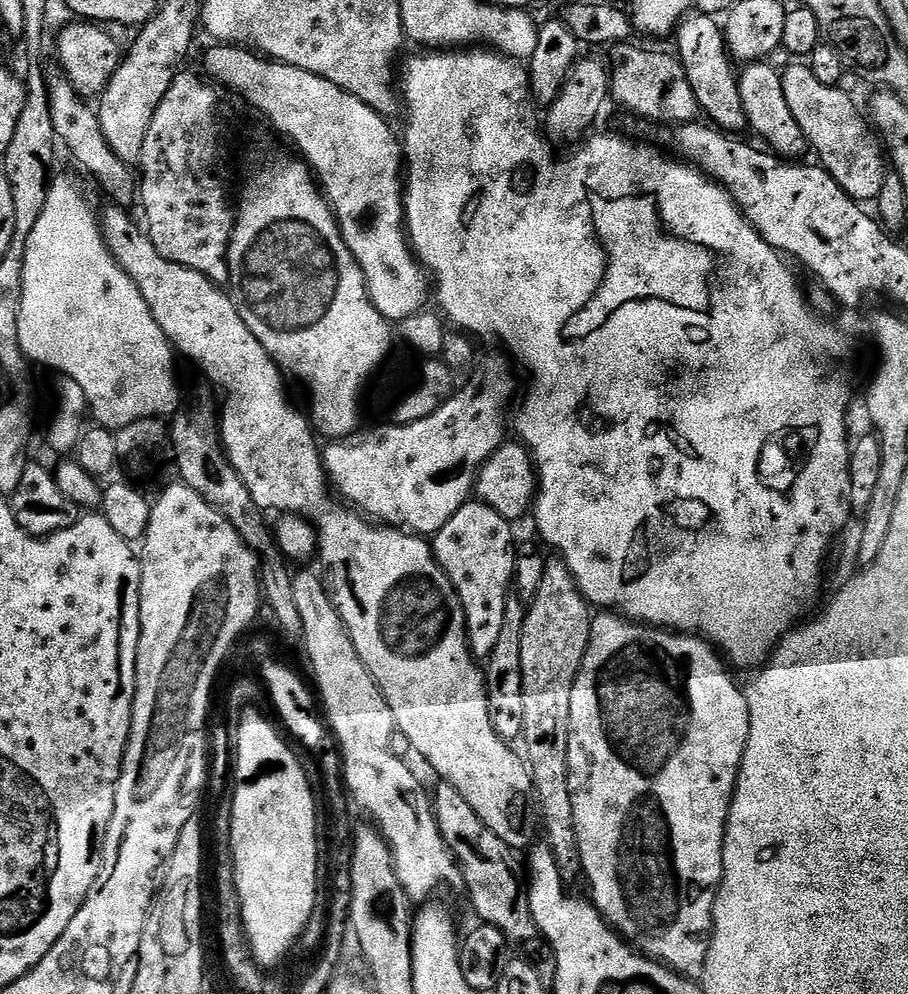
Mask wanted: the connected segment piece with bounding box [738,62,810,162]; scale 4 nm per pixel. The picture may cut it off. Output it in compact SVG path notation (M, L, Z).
M757 62L743 65L739 73L740 93L742 94L742 106L746 110L749 129L757 132L763 143L775 155L788 162L796 162L801 159L804 151L808 152L810 145L801 126L795 121L783 97L782 76L779 71L771 68L771 63Z

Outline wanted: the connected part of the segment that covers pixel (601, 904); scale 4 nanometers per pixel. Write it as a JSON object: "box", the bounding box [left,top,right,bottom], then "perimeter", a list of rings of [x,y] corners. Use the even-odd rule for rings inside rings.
{"box":[568,610,750,978],"perimeter":[[[604,610],[592,617],[592,629],[590,630],[590,642],[584,655],[584,661],[580,667],[578,678],[574,682],[574,694],[570,694],[570,730],[568,731],[568,777],[570,778],[570,802],[574,806],[574,826],[576,827],[576,837],[580,847],[580,862],[583,875],[588,875],[588,884],[592,887],[591,903],[595,904],[600,915],[603,916],[607,924],[612,925],[637,952],[650,957],[651,960],[659,960],[662,964],[667,964],[669,968],[679,972],[680,975],[689,978],[696,978],[703,973],[704,963],[708,957],[708,941],[712,939],[712,911],[716,905],[716,892],[720,888],[720,883],[724,877],[724,863],[722,854],[724,853],[724,831],[728,825],[728,815],[732,805],[732,795],[736,792],[736,780],[740,776],[740,763],[744,757],[744,751],[750,738],[750,710],[748,709],[747,695],[728,677],[728,672],[724,669],[725,661],[718,655],[717,649],[713,647],[707,639],[696,634],[681,634],[675,630],[665,630],[660,626],[649,626],[643,622],[637,622],[631,618],[625,618],[620,614],[613,614]]]}

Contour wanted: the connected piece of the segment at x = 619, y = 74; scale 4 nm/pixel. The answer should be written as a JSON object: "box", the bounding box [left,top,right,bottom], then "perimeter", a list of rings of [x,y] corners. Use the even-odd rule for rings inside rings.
{"box":[606,42,698,126],"perimeter":[[[632,42],[611,45],[609,52],[612,53],[606,56],[612,78],[611,99],[629,108],[634,115],[656,124],[679,126],[695,121],[698,116],[696,99],[684,76],[683,63],[675,55],[667,56],[664,52],[651,52],[634,45]]]}

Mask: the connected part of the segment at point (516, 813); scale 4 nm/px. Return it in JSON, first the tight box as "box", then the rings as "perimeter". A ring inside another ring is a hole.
{"box":[102,206,534,850],"perimeter":[[[112,206],[109,209],[109,212],[105,216],[102,216],[104,241],[108,244],[108,249],[111,250],[114,259],[122,266],[122,270],[138,286],[142,298],[146,298],[146,306],[150,306],[150,314],[154,314],[154,322],[158,322],[162,334],[166,334],[168,341],[173,344],[175,351],[183,359],[185,356],[186,359],[193,360],[214,383],[221,384],[224,387],[224,413],[219,413],[218,416],[220,436],[224,439],[224,452],[230,458],[234,470],[238,470],[238,474],[242,478],[246,490],[250,490],[252,501],[259,508],[265,510],[271,510],[273,508],[276,512],[295,514],[297,517],[307,521],[314,529],[315,535],[318,537],[320,560],[328,567],[326,580],[330,585],[332,605],[338,610],[338,614],[348,631],[348,637],[354,642],[354,650],[358,650],[358,658],[362,658],[366,670],[372,675],[374,682],[380,687],[380,692],[386,698],[386,702],[394,714],[394,722],[398,731],[408,737],[413,751],[418,756],[420,754],[434,768],[435,772],[440,776],[438,778],[441,781],[454,786],[462,794],[462,798],[465,798],[466,802],[470,803],[470,807],[478,814],[482,822],[490,827],[490,830],[493,830],[494,834],[502,839],[502,842],[506,842],[513,850],[521,850],[520,848],[524,848],[523,850],[529,849],[533,843],[532,832],[529,826],[526,825],[528,808],[532,806],[531,794],[534,790],[532,787],[531,769],[528,767],[527,761],[518,752],[516,754],[496,732],[497,725],[492,718],[492,708],[490,707],[486,677],[481,665],[478,663],[477,657],[473,656],[468,642],[468,619],[464,613],[464,607],[454,590],[454,586],[450,582],[450,578],[444,573],[440,563],[436,561],[436,555],[432,552],[431,543],[425,537],[415,535],[407,530],[401,530],[391,526],[381,526],[379,523],[357,514],[351,507],[345,506],[343,503],[340,503],[341,505],[335,504],[332,501],[334,492],[330,487],[328,474],[324,471],[322,452],[319,447],[316,449],[316,440],[318,441],[317,433],[314,431],[309,417],[305,413],[303,416],[292,405],[292,400],[288,397],[287,390],[284,389],[284,380],[286,381],[285,373],[272,360],[271,354],[264,349],[262,342],[258,342],[258,338],[254,338],[254,334],[250,334],[250,326],[246,326],[246,322],[242,322],[242,318],[236,309],[235,300],[232,299],[231,295],[221,285],[215,284],[213,280],[206,278],[198,270],[190,270],[186,266],[178,266],[174,262],[170,262],[164,258],[151,244],[151,238],[148,236],[147,231],[141,225],[139,228],[124,213],[127,211],[123,207]]]}

